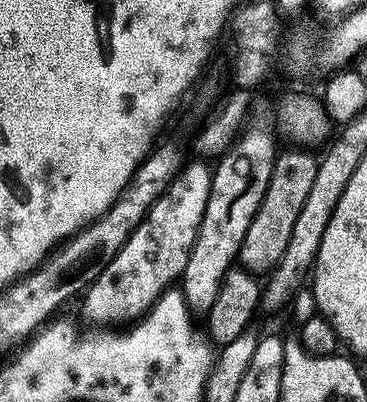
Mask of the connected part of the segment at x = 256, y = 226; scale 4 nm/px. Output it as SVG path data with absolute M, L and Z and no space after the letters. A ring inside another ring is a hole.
M306 149L287 150L275 159L273 176L269 180L269 188L265 188L265 196L249 224L249 232L245 232L243 246L239 249L238 259L246 269L252 272L270 272L278 266L281 256L285 256L285 248L289 248L289 236L293 236L293 228L297 225L297 216L301 208L305 208L305 200L313 189L313 180L317 177L319 163L316 155L306 154Z

